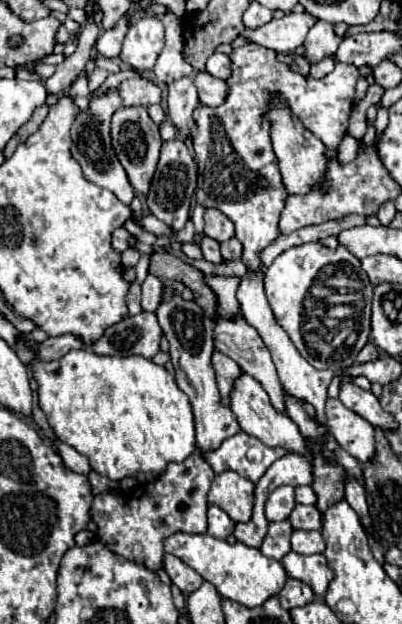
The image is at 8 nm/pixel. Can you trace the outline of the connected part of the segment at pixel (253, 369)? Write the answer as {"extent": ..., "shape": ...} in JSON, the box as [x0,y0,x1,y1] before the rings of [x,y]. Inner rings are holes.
{"extent":[205,276,285,414],"shape":[[[207,276],[205,278],[207,284],[213,288],[213,292],[217,294],[217,302],[219,302],[219,318],[215,320],[215,348],[219,352],[223,352],[225,356],[233,358],[243,372],[251,374],[261,386],[263,390],[269,394],[269,400],[271,400],[271,406],[279,412],[279,414],[285,414],[285,394],[283,394],[283,388],[281,388],[281,382],[279,382],[279,376],[277,376],[277,370],[271,362],[271,354],[269,350],[265,348],[263,340],[259,338],[257,330],[253,326],[249,326],[245,322],[245,318],[239,314],[239,302],[235,298],[235,288],[237,288],[237,282],[239,278],[217,278],[217,276]]]}

